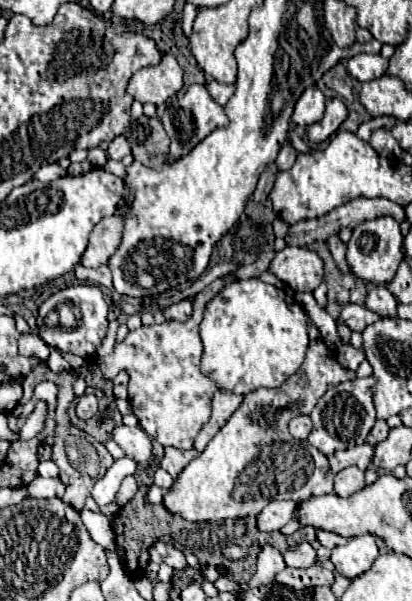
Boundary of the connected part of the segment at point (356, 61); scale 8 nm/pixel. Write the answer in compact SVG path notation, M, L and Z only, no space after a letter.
M355 55L347 59L347 71L353 79L365 83L371 79L379 79L385 75L387 71L387 59L383 59L381 55Z

